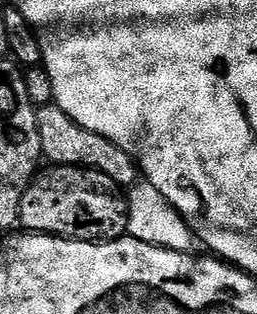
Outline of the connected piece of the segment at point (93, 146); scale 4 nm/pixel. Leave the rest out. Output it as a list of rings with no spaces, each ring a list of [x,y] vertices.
[[[56,105],[39,106],[37,113],[40,145],[47,164],[55,167],[86,167],[89,171],[99,171],[112,177],[112,181],[116,181],[116,185],[123,189],[129,189],[139,182],[138,162],[124,153],[120,145],[116,145],[108,137],[100,137],[100,133],[84,129]]]

